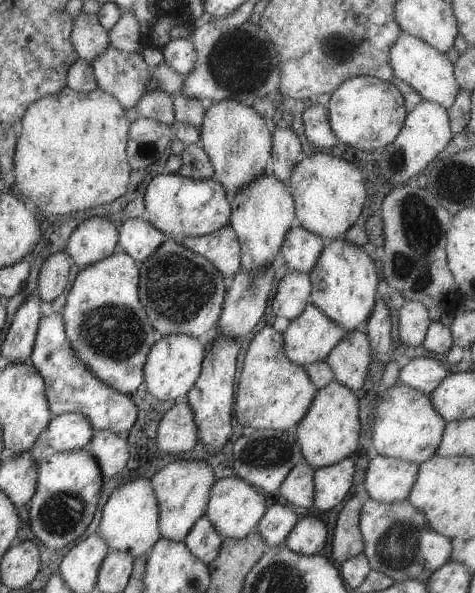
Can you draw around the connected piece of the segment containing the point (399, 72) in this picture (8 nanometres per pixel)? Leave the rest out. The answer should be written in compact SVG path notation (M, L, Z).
M402 31L396 38L396 42L390 46L388 62L394 77L406 82L415 92L418 92L422 100L440 104L444 109L448 109L454 103L459 88L454 78L453 64L448 60L447 54L437 52L424 40Z

